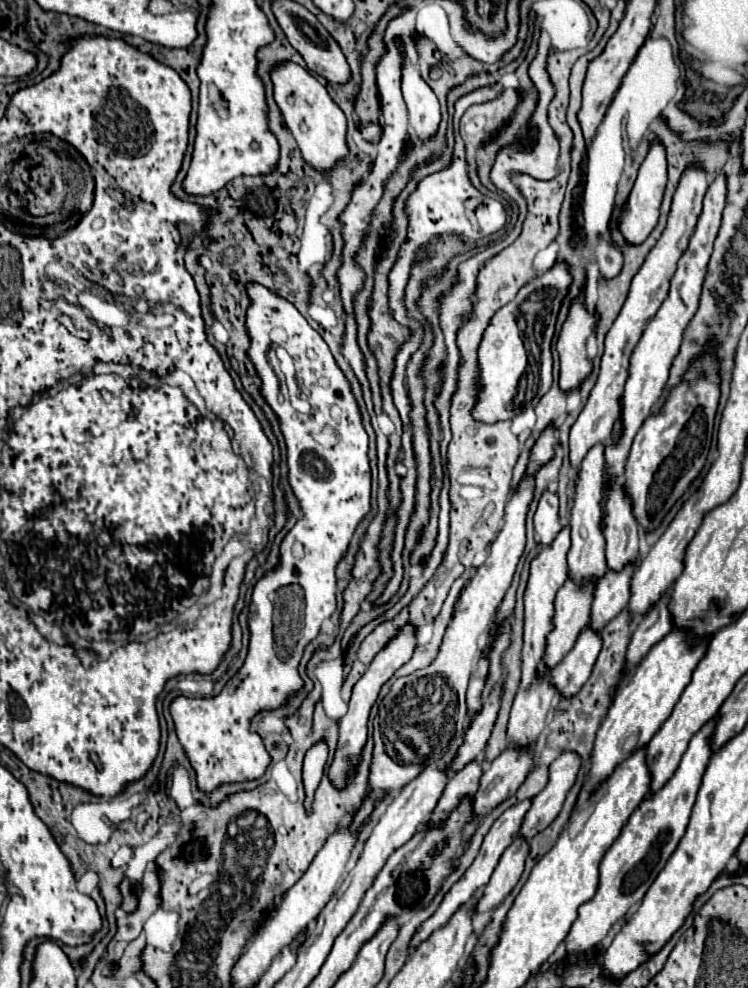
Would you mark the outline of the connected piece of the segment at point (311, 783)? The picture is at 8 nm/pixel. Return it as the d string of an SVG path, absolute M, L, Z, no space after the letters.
M321 741L315 747L311 747L305 755L305 763L303 763L303 783L305 783L305 791L307 791L307 801L305 807L311 809L311 801L313 801L313 793L323 777L323 767L327 763L327 745Z

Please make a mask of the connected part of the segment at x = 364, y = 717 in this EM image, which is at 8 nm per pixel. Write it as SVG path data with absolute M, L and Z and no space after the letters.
M405 625L401 629L401 633L383 651L377 653L373 663L367 667L365 675L353 687L353 695L351 695L351 701L349 701L349 711L339 723L339 743L337 743L333 763L329 767L329 779L331 779L331 785L335 789L345 789L349 785L349 779L353 779L357 775L357 767L361 763L361 755L363 755L363 749L365 749L365 743L367 743L367 721L369 721L371 707L375 705L381 687L393 677L393 673L401 665L405 665L411 659L413 649L415 649L415 629L411 625Z

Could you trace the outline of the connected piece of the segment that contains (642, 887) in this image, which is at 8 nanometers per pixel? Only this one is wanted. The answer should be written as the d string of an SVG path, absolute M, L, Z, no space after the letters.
M709 719L689 741L689 747L673 773L673 777L657 791L651 791L639 807L631 813L627 825L623 827L621 835L615 839L607 855L603 857L599 865L601 881L595 897L579 907L579 917L573 923L565 943L567 943L567 957L573 953L583 953L587 949L595 949L595 945L601 943L601 939L607 935L607 931L617 923L619 917L623 917L631 905L637 905L643 901L643 895L647 893L647 887L655 881L655 875L665 867L667 859L673 855L675 847L679 845L681 837L685 835L691 809L695 805L695 797L699 791L699 783L703 777L703 771L707 769L707 763L713 755L711 749L711 737L715 733L717 719Z

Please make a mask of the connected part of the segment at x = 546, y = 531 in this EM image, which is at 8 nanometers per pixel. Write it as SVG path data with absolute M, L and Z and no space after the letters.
M547 491L541 495L535 511L535 533L541 545L551 545L555 535L563 529L559 521L559 499L555 493Z

